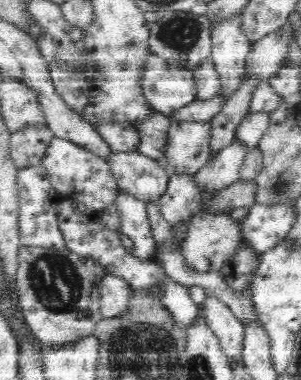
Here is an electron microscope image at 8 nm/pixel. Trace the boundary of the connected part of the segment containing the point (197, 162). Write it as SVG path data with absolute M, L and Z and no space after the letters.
M209 121L172 122L162 144L161 168L170 175L196 174L213 156L211 123Z

